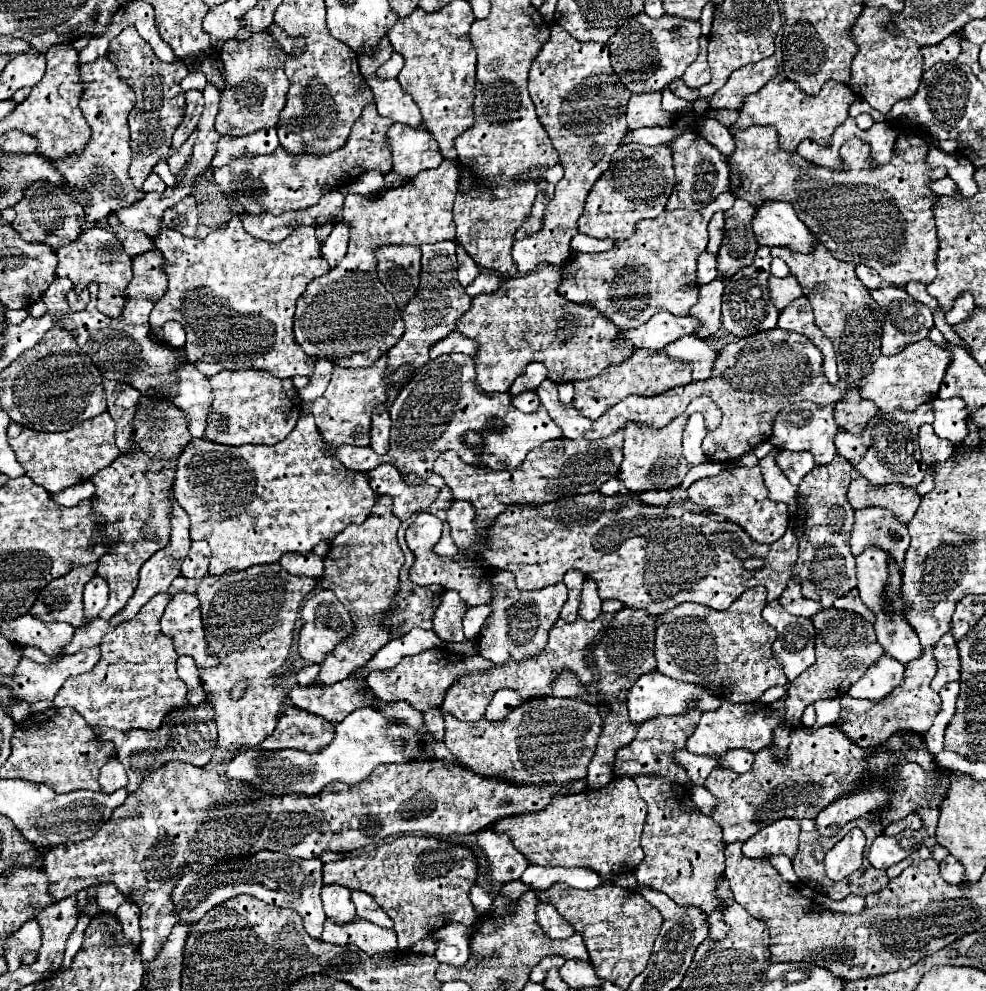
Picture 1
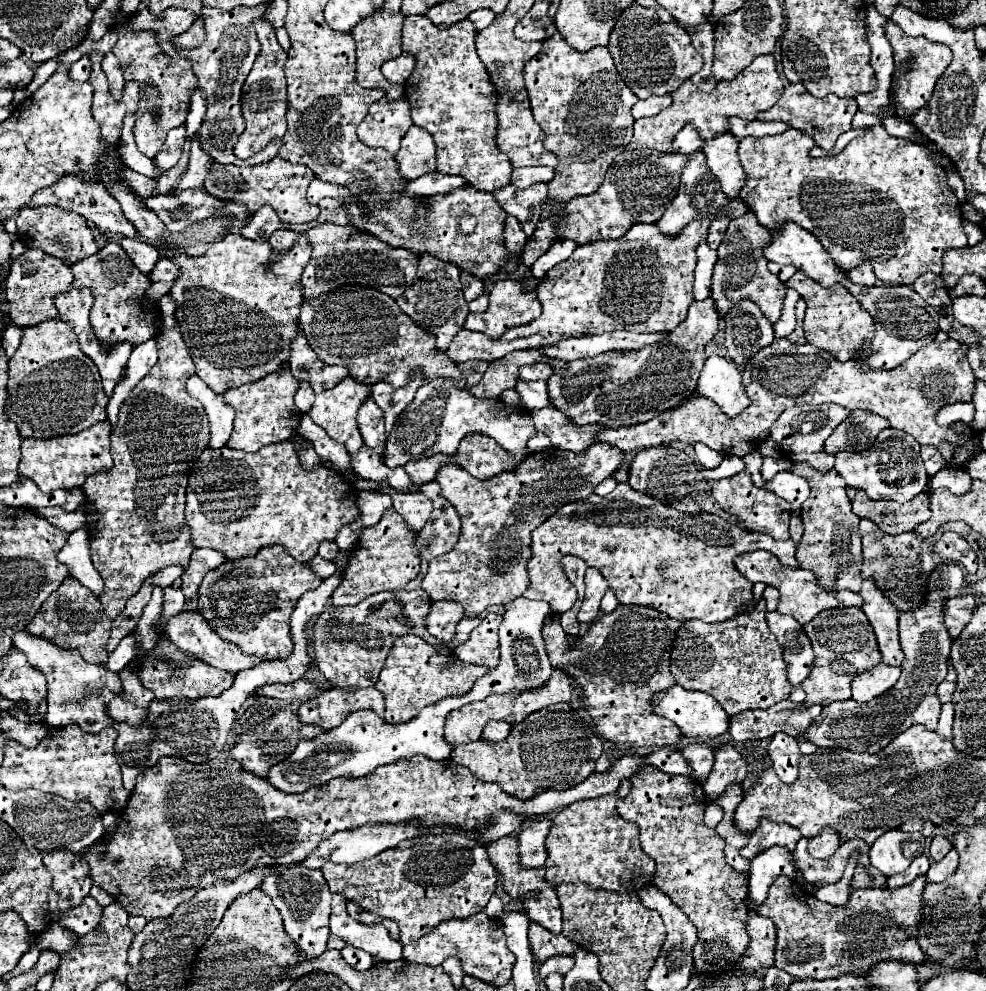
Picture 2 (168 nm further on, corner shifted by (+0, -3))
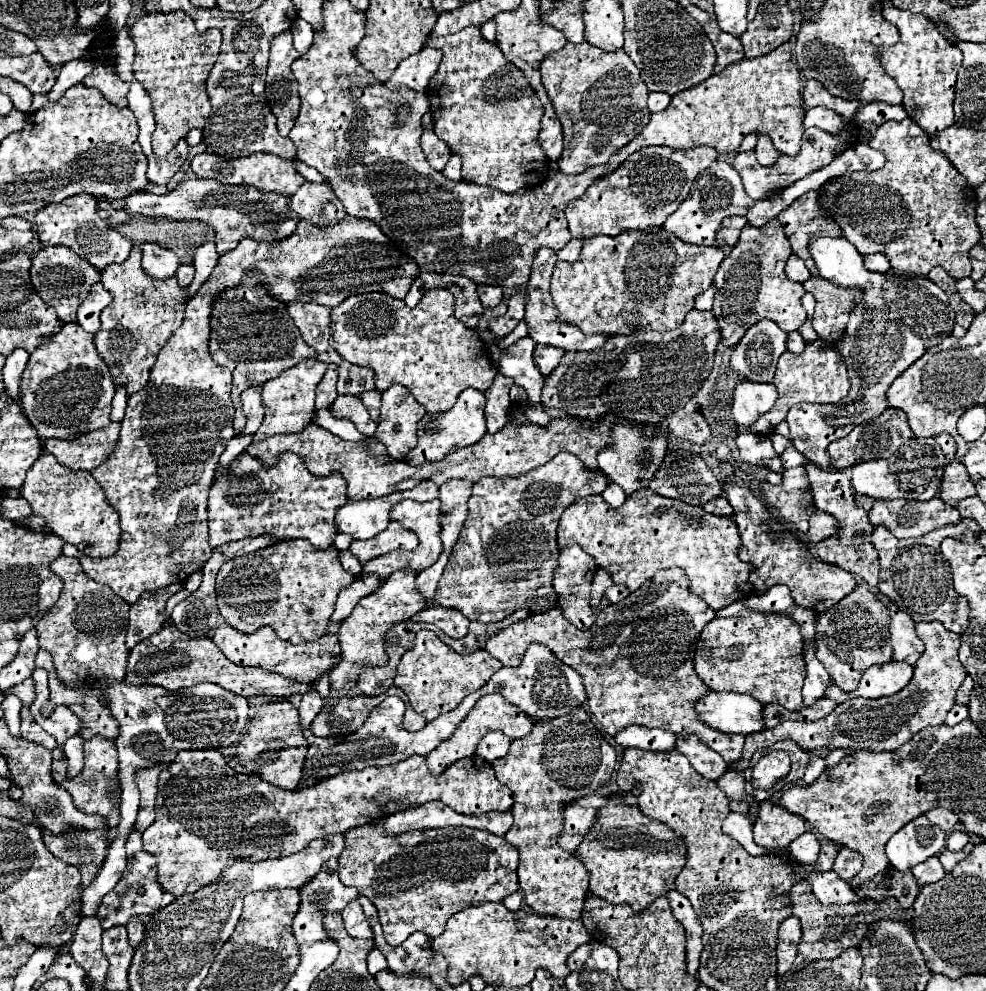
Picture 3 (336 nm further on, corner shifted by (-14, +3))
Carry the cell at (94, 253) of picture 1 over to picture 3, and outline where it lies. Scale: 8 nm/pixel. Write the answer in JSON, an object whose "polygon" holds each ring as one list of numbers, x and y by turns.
{"polygon":[[135,245,131,249,131,255,125,263,105,267,101,271,101,283,113,293,113,301,101,313,101,329,95,333,95,347,101,355,101,359,109,365,115,387,125,387,127,393,133,395,133,393,141,391,147,385,149,371,155,365,155,359,157,359,161,347,167,343,171,333,177,331,177,327,181,325,189,293,187,293,187,287,179,287,175,277,171,277,167,281,151,281,145,275,143,267,141,267,141,249,139,249,139,245]]}

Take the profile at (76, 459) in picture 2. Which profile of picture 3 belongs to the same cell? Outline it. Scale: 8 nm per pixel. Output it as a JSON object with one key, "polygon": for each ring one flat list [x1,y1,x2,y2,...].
{"polygon":[[111,423,99,431,91,431,81,435,75,441,61,441,61,439,47,439,45,451,57,457,57,461,73,471,91,471,107,461,107,455,117,445,119,439,119,423]]}

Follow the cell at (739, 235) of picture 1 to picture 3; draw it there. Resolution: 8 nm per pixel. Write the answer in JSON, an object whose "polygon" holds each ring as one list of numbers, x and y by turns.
{"polygon":[[771,219,771,223,763,227,743,227,739,243,725,257,713,281,715,303,711,311,719,323,721,343,725,347,733,349,739,339,743,339,747,327,759,319,775,321,785,333,797,331,805,323,805,309,801,305,805,289,801,283,789,281,783,271,791,253,791,245,777,219]]}

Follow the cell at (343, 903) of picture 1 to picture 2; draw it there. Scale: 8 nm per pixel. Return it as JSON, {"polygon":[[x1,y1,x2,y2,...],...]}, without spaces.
{"polygon":[[335,893,335,895,333,895,333,901,331,901,331,933,333,933,333,935,341,937,345,943,349,943,349,945,353,945,353,947,357,947,357,949,363,949,363,951,375,955,375,957,381,959,381,961,397,961,397,959,401,959,401,949,403,949,403,945,401,945,399,941,393,941,393,939,389,937,389,931,387,931,381,923,373,923,373,925,359,923,359,921,355,921,353,917,349,917,345,905,347,905,347,899]]}

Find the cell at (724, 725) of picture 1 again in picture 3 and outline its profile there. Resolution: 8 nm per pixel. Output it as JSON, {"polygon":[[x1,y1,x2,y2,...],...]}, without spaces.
{"polygon":[[691,735,687,739,677,737,675,747,691,761,693,769,707,779,719,779,719,775,727,771,727,763,723,763,723,757,717,751,711,751,705,743,701,743,697,735]]}

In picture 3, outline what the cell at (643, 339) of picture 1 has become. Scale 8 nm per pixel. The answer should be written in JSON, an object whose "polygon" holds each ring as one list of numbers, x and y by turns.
{"polygon":[[541,249,533,259,531,277,525,285,527,303,525,303,525,317,523,317,523,321,527,323,527,329,529,329,529,337,535,343,553,345,553,347,559,347,563,351,595,351,595,349,603,347,603,343,607,341,607,335,593,335,593,337,585,335,573,323,567,323,567,321,559,319,559,311,555,311,551,293,549,293,549,281,551,281,555,261,557,261,557,257,555,257,555,251,551,251,551,249]]}

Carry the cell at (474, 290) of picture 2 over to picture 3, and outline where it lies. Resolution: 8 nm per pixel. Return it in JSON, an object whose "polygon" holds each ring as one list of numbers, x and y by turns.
{"polygon":[[479,285,479,287,477,287,477,293,479,293,479,299,481,299,481,303,483,303,485,309,491,309,491,307,499,305,501,299,503,299,503,289,501,289,501,287]]}

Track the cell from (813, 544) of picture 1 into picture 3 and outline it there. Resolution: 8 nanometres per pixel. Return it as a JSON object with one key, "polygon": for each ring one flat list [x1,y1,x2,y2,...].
{"polygon":[[811,463,805,467,807,467,811,489,815,495,815,507,831,513,835,519,839,519,839,525,841,525,841,531,837,537,831,537,831,539,825,539,813,545,811,553,819,561,843,567,845,571,857,575,861,581,865,581,869,587,875,589,879,581,879,557,871,545,871,533,875,527,869,523,867,511,861,509,855,501,855,491,851,487,851,475,847,471,823,471]]}

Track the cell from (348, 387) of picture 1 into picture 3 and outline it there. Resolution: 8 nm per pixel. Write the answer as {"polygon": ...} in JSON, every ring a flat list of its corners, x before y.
{"polygon":[[339,395,335,399,335,403,333,403,333,411,335,411,337,417,353,421,357,431,363,433,365,437,371,437,375,433,375,429,377,429,377,423,369,417,363,403,353,395]]}

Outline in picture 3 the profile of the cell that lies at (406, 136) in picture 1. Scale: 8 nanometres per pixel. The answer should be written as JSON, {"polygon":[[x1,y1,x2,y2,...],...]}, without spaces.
{"polygon":[[423,131,421,149,423,149,423,153,425,153,425,157,433,169,437,169,437,171,445,169,449,157,451,157,451,151,433,131]]}

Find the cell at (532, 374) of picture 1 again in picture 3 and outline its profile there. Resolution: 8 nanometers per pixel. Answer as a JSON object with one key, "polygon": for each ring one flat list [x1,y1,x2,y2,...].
{"polygon":[[537,345,533,359,535,359,535,365,539,367,539,371,543,375,549,375,557,367,557,363,561,361,563,353,565,351,559,351,559,349,551,347,551,345]]}

